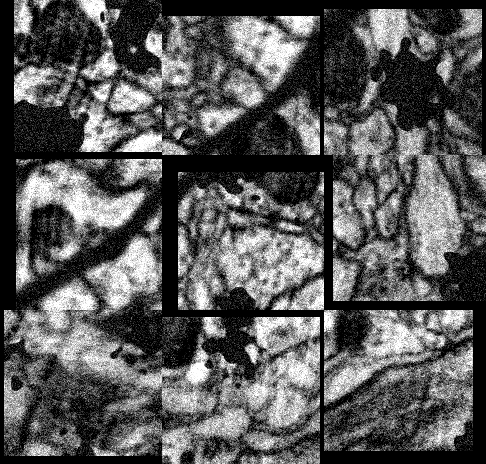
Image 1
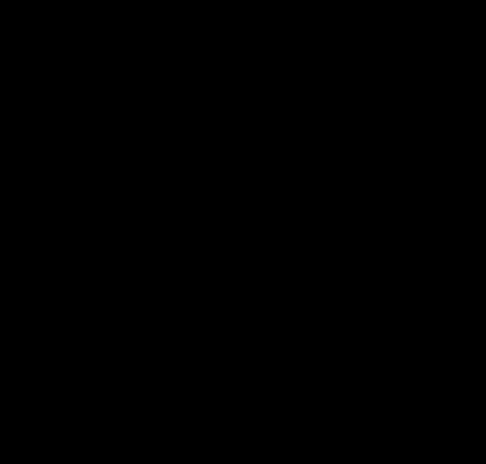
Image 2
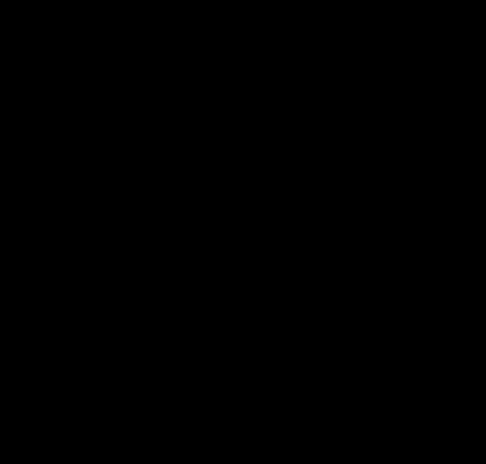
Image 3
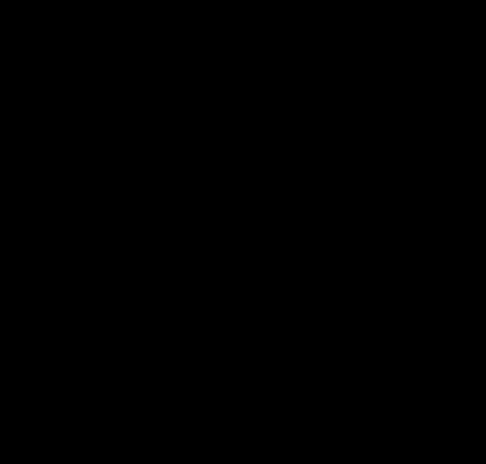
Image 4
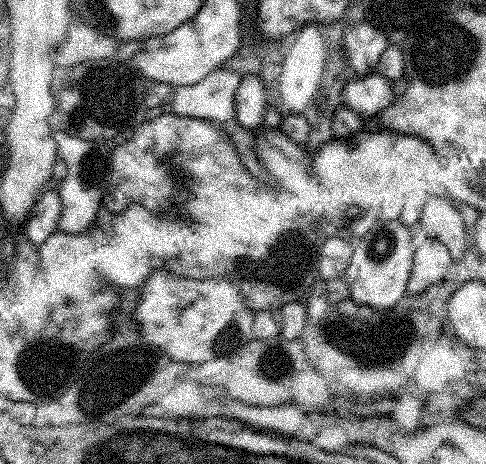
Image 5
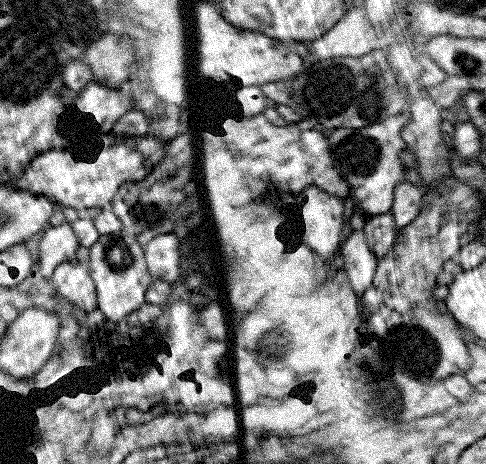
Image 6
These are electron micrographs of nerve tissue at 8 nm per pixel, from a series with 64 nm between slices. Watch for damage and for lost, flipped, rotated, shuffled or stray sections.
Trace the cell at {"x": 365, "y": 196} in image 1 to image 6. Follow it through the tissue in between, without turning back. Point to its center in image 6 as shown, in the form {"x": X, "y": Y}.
{"x": 361, "y": 270}

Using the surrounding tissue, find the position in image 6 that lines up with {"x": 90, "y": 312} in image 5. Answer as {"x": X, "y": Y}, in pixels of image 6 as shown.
{"x": 378, "y": 307}

